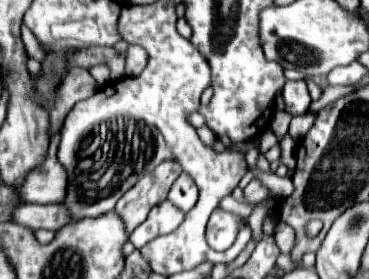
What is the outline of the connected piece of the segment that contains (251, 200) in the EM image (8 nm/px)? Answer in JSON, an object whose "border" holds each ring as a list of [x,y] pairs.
{"border":[[[252,179],[246,187],[244,187],[244,201],[248,203],[248,207],[254,207],[256,203],[264,201],[268,197],[268,189],[264,185],[260,185],[260,181]]]}

